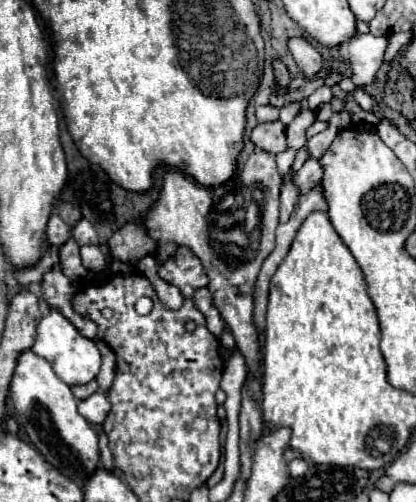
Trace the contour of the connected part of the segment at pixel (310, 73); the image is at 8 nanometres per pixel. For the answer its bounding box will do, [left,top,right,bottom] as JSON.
[288,36,322,78]

